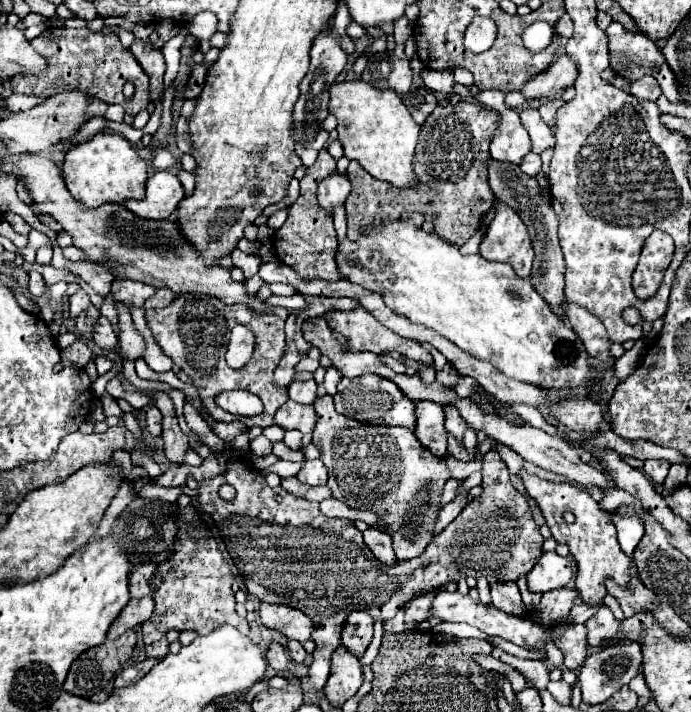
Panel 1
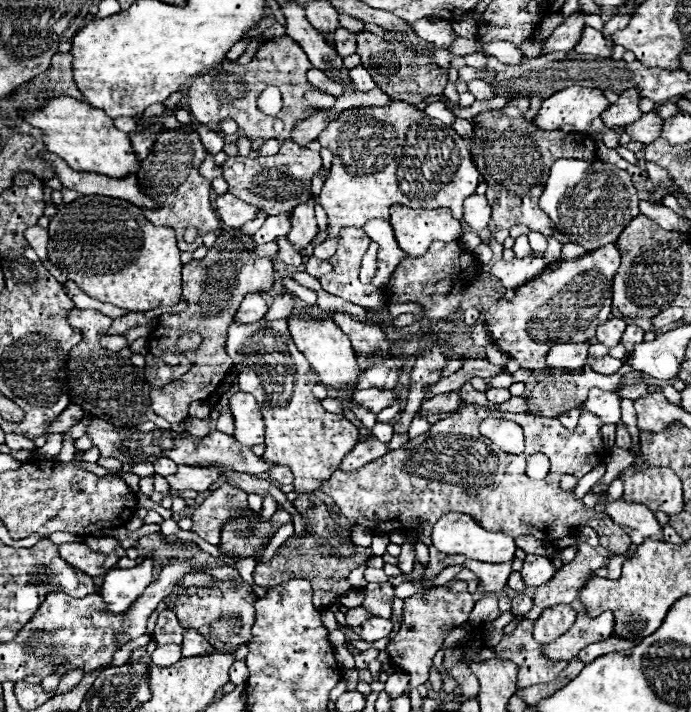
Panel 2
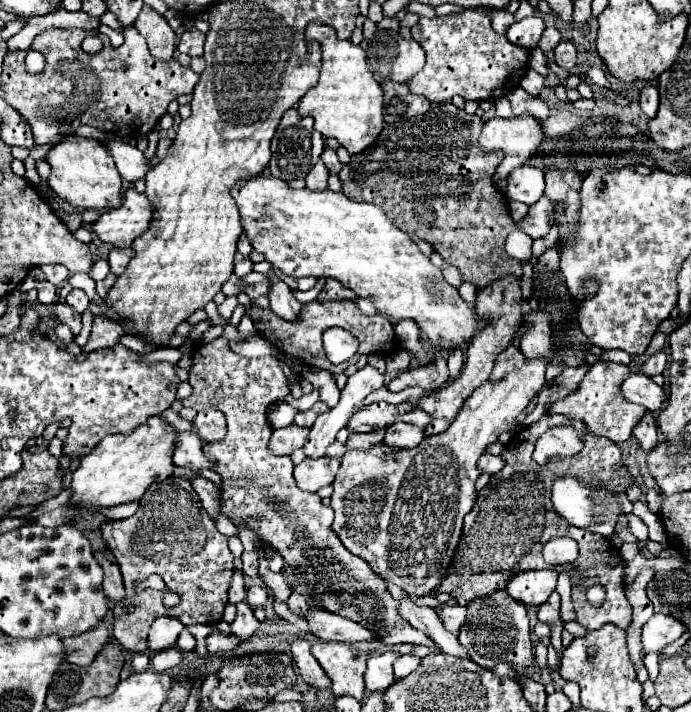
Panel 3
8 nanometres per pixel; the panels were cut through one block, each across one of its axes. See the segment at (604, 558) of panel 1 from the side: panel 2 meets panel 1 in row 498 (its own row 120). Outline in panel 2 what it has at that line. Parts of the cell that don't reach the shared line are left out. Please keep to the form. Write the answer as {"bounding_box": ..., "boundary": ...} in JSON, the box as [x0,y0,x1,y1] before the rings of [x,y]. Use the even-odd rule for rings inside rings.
{"bounding_box":[534,86,610,132],"boundary":[[[570,86],[546,98],[534,124],[542,130],[558,130],[564,124],[576,128],[576,132],[588,132],[590,124],[610,106],[602,90]]]}

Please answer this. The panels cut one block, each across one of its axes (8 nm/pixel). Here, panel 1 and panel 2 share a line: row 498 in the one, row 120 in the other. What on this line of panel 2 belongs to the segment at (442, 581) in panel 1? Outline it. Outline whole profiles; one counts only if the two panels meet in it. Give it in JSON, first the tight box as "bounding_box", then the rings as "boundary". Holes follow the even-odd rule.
{"bounding_box":[188,36,596,238],"boundary":[[[278,36],[264,42],[254,60],[250,64],[236,64],[236,62],[222,62],[208,74],[196,78],[196,82],[188,90],[188,104],[192,116],[206,124],[210,130],[220,134],[220,122],[232,118],[238,124],[238,134],[248,136],[252,142],[266,142],[270,138],[284,144],[292,140],[290,132],[294,126],[314,112],[310,112],[310,104],[304,100],[304,94],[314,86],[308,82],[306,72],[312,68],[304,50],[294,42],[290,36]],[[266,86],[278,86],[282,92],[282,110],[276,116],[266,116],[258,110],[258,96]],[[516,98],[512,100],[506,108],[502,110],[494,110],[494,112],[482,112],[474,118],[474,132],[470,136],[470,152],[474,158],[474,164],[480,172],[480,176],[484,178],[484,182],[488,182],[488,204],[492,206],[492,218],[488,228],[492,232],[498,230],[510,230],[516,224],[524,224],[528,226],[532,232],[540,232],[546,238],[554,234],[554,222],[546,216],[546,212],[542,212],[542,208],[538,208],[538,198],[544,192],[546,186],[546,176],[550,174],[550,164],[554,164],[554,160],[558,158],[582,158],[582,160],[594,160],[596,158],[596,142],[584,134],[564,134],[562,130],[554,130],[554,132],[544,132],[540,128],[534,128],[526,118],[526,110],[530,106],[528,98]]]}

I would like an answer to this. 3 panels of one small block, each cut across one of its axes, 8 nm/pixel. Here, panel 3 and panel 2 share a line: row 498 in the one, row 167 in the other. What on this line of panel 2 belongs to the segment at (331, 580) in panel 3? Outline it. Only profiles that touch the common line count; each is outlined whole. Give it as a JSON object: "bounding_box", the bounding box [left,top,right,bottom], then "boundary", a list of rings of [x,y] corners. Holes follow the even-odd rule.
{"bounding_box":[224,142,322,216],"boundary":[[[286,142],[276,156],[268,158],[228,158],[224,162],[224,180],[228,182],[228,192],[238,196],[248,204],[256,204],[268,216],[278,216],[286,212],[286,216],[294,214],[298,204],[306,204],[306,200],[314,198],[312,192],[312,176],[322,168],[320,152],[298,146],[296,142]]]}

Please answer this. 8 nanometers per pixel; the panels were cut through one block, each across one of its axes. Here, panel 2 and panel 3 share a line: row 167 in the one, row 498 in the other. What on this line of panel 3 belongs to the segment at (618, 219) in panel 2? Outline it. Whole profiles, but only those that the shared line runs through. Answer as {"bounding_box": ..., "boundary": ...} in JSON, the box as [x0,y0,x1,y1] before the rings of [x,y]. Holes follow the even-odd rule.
{"bounding_box":[552,476,622,538],"boundary":[[[566,476],[566,478],[560,478],[558,482],[554,482],[554,486],[552,486],[552,504],[558,510],[558,514],[568,520],[568,524],[598,532],[606,538],[612,536],[614,526],[618,522],[618,516],[622,514],[622,510],[618,506],[618,500],[614,498],[614,492],[592,490],[592,488],[588,488],[586,484],[582,484],[580,480],[576,480],[572,476]]]}

